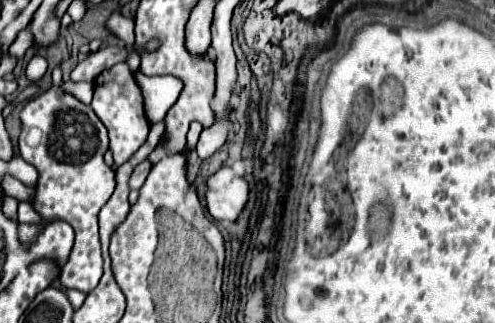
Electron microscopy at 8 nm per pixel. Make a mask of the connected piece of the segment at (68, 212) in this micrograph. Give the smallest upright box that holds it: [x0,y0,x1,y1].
[19,70,115,294]

